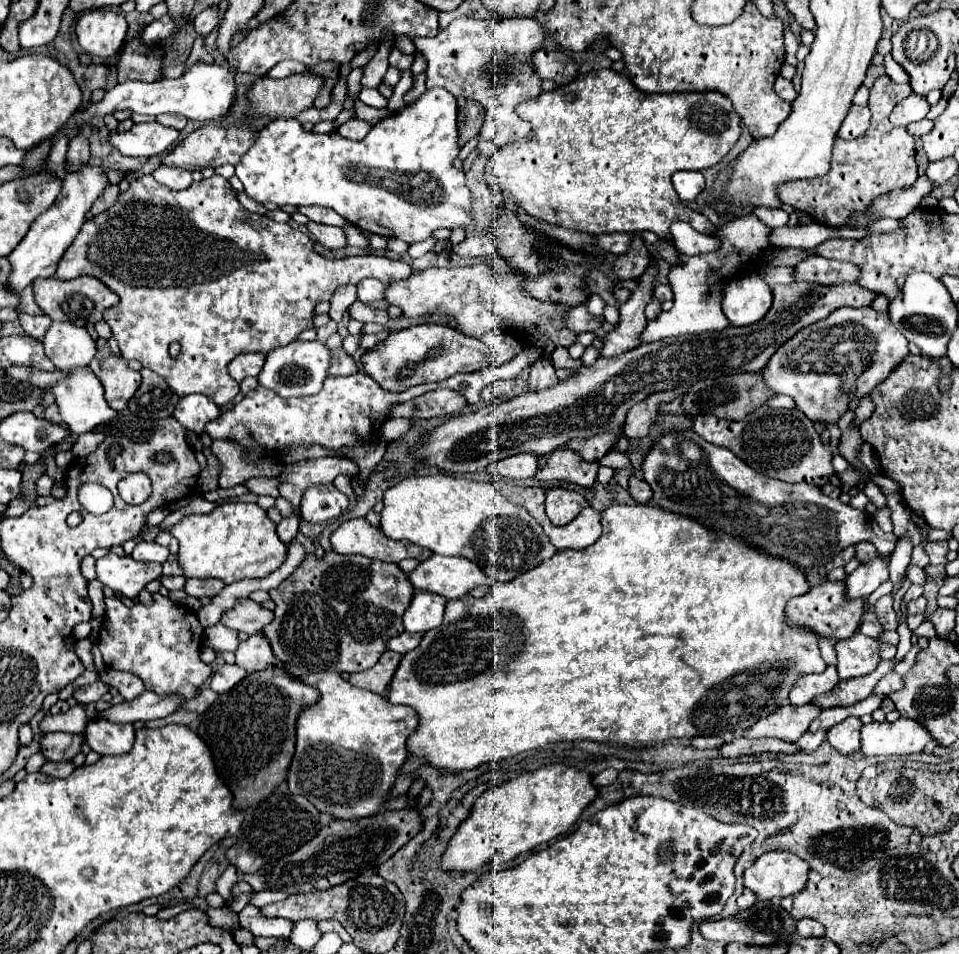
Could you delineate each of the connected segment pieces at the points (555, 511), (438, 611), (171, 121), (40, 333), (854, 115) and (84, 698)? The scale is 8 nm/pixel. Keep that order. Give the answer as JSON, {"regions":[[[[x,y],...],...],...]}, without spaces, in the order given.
{"regions":[[[[549,488],[545,492],[545,512],[553,526],[569,524],[585,506],[587,502],[579,492],[567,488]]],[[[415,592],[409,610],[405,612],[403,624],[407,632],[427,632],[443,622],[447,598],[433,592]]],[[[159,114],[155,120],[157,120],[159,124],[163,124],[163,126],[175,128],[175,130],[183,130],[185,124],[187,124],[187,118],[181,116],[181,114]]],[[[21,314],[19,316],[19,324],[21,328],[25,330],[25,334],[37,338],[37,340],[43,340],[47,328],[51,326],[51,318],[41,314],[41,316],[29,316],[29,314]]],[[[851,104],[847,116],[845,116],[845,120],[843,120],[843,124],[837,132],[837,136],[845,138],[845,140],[853,140],[869,128],[869,120],[871,120],[871,112],[869,112],[867,106]]],[[[99,680],[99,682],[95,682],[95,684],[87,684],[87,686],[77,688],[77,690],[73,692],[73,696],[75,696],[75,700],[77,700],[79,704],[89,704],[89,702],[99,702],[101,696],[107,694],[107,692],[109,692],[109,686]]]]}

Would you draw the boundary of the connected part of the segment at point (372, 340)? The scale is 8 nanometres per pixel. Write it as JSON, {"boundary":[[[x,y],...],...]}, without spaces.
{"boundary":[[[384,331],[378,334],[364,334],[360,340],[360,348],[362,347],[364,350],[369,350],[379,342],[382,342],[389,334],[390,331]]]}

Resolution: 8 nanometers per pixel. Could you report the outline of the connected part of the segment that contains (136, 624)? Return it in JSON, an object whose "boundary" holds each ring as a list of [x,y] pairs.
{"boundary":[[[153,594],[153,604],[123,604],[119,598],[105,598],[105,624],[99,632],[99,650],[109,668],[131,672],[145,682],[145,688],[161,696],[181,696],[191,700],[201,684],[211,676],[211,664],[201,662],[203,626],[187,606],[177,606],[171,598]]]}

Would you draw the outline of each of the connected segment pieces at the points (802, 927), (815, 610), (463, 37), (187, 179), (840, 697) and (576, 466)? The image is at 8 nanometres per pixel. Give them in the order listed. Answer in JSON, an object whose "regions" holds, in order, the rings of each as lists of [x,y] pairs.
{"regions":[[[[801,918],[797,922],[797,934],[799,936],[823,936],[825,928],[821,926],[821,922],[811,920],[811,918]]],[[[821,582],[819,586],[811,588],[807,594],[797,596],[787,602],[785,606],[785,620],[791,626],[813,630],[817,636],[827,638],[849,638],[853,632],[857,632],[857,626],[861,622],[861,616],[865,612],[865,600],[857,602],[845,602],[845,584],[843,582]]],[[[457,18],[453,20],[445,30],[441,30],[433,38],[417,38],[413,40],[417,50],[423,52],[425,60],[429,62],[427,66],[427,88],[445,88],[451,92],[455,98],[471,98],[477,100],[485,108],[485,120],[483,128],[479,132],[479,140],[493,142],[495,146],[505,146],[517,140],[527,138],[531,124],[521,120],[515,112],[515,108],[521,102],[527,102],[529,98],[535,98],[543,92],[541,88],[541,78],[533,70],[533,52],[543,48],[543,42],[549,38],[547,30],[535,22],[533,18],[503,18],[499,22],[487,22],[487,20],[477,20],[477,18]]],[[[161,164],[153,172],[153,178],[159,184],[163,184],[163,186],[167,186],[171,190],[185,190],[185,188],[189,188],[193,184],[193,178],[191,178],[191,174],[187,170],[173,168],[173,166],[165,166],[165,164]]],[[[881,660],[875,672],[871,672],[867,676],[851,678],[851,680],[841,680],[831,692],[827,692],[823,696],[815,696],[811,700],[811,704],[825,710],[825,708],[833,708],[833,706],[849,706],[853,702],[859,702],[873,692],[875,684],[881,680],[881,676],[891,672],[897,662],[899,660]]],[[[555,450],[547,456],[547,466],[535,474],[535,480],[593,486],[597,470],[599,462],[581,462],[581,458],[569,454],[569,450]]]]}

